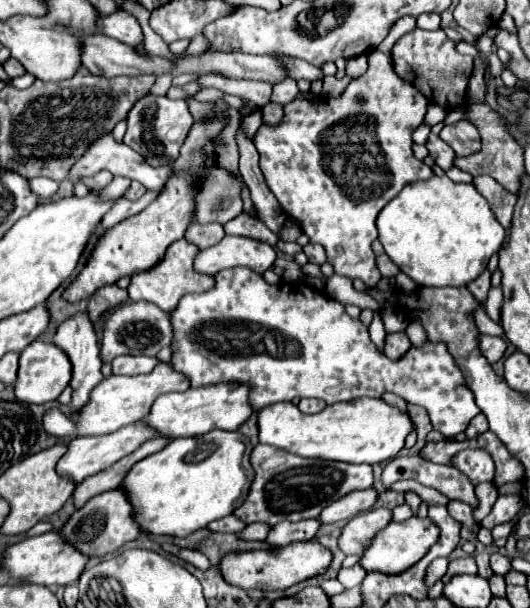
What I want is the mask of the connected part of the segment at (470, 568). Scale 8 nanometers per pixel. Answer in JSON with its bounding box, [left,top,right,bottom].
[443,556,479,584]

